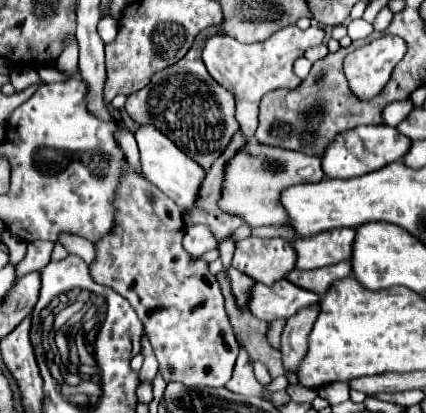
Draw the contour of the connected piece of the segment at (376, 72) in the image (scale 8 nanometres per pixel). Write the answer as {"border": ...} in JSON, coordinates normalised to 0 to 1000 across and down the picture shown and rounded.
{"border":[[[906,85],[812,133],[808,182],[826,225],[850,245],[883,235],[915,196],[920,167],[948,138],[948,128],[948,94]]]}

